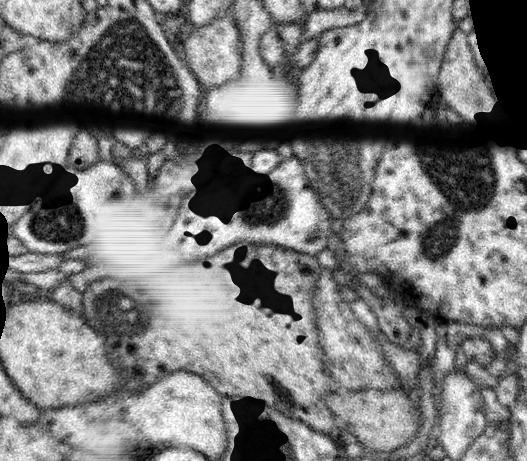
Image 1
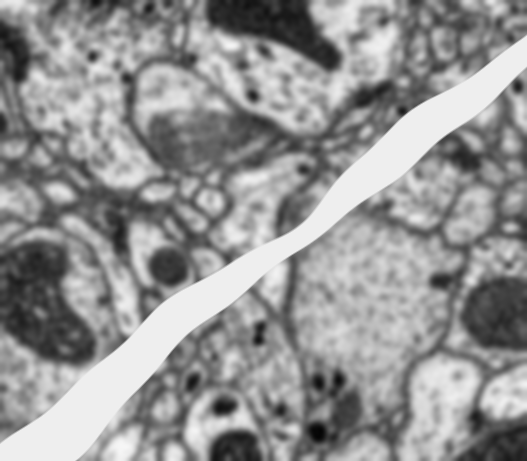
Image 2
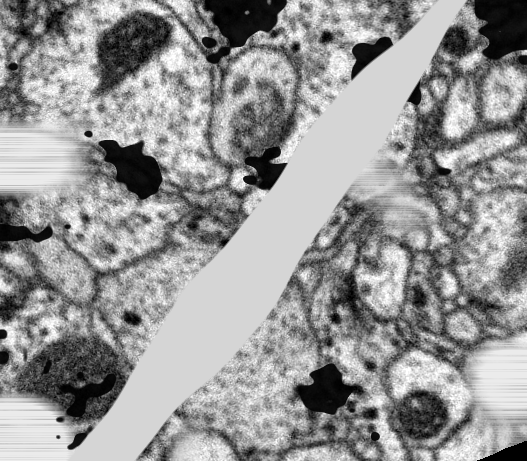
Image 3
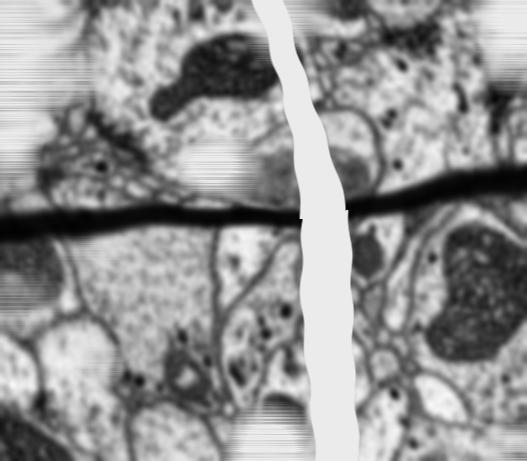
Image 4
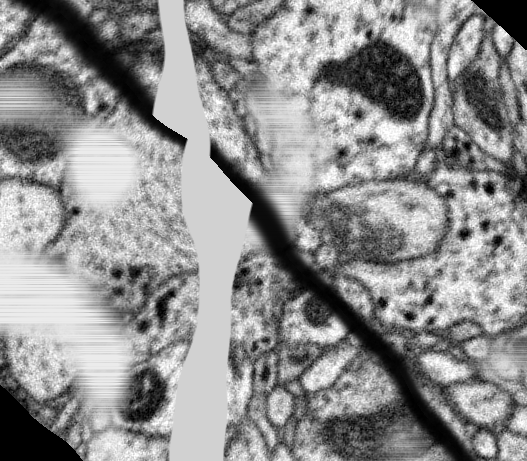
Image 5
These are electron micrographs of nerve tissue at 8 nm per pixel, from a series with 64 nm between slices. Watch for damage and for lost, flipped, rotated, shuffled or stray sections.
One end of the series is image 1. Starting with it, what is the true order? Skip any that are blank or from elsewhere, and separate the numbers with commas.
1, 4, 2, 5, 3

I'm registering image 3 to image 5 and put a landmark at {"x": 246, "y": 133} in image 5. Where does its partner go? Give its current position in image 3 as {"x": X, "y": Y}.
{"x": 119, "y": 189}

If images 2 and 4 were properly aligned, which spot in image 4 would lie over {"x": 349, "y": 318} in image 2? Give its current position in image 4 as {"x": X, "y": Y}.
{"x": 166, "y": 287}

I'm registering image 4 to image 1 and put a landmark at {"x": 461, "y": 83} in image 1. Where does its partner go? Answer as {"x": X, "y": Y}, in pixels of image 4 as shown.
{"x": 394, "y": 2}

